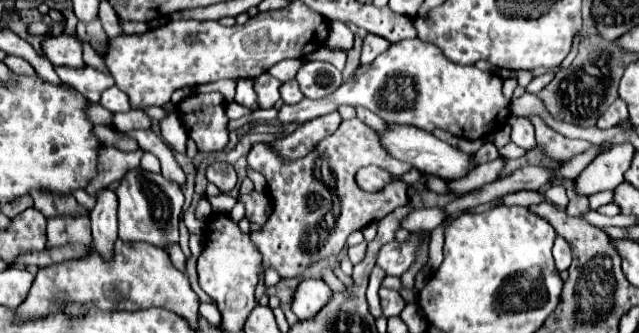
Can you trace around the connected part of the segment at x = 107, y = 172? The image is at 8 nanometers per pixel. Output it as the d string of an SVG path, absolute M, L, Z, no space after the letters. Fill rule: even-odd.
M102 147L100 159L98 159L98 175L86 187L86 191L94 195L94 193L98 193L98 189L104 189L110 183L118 181L120 177L124 177L130 169L138 169L142 155L144 153L140 149L134 153L124 153L116 147Z

